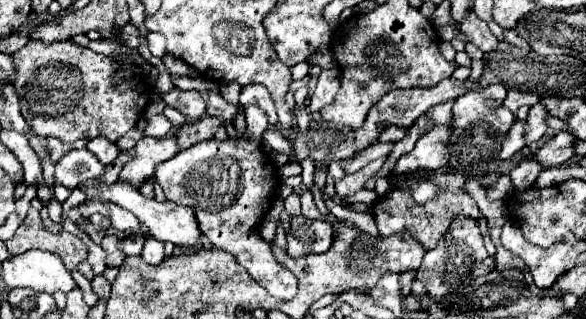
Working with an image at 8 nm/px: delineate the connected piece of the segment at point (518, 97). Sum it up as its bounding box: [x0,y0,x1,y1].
[503,90,539,114]

